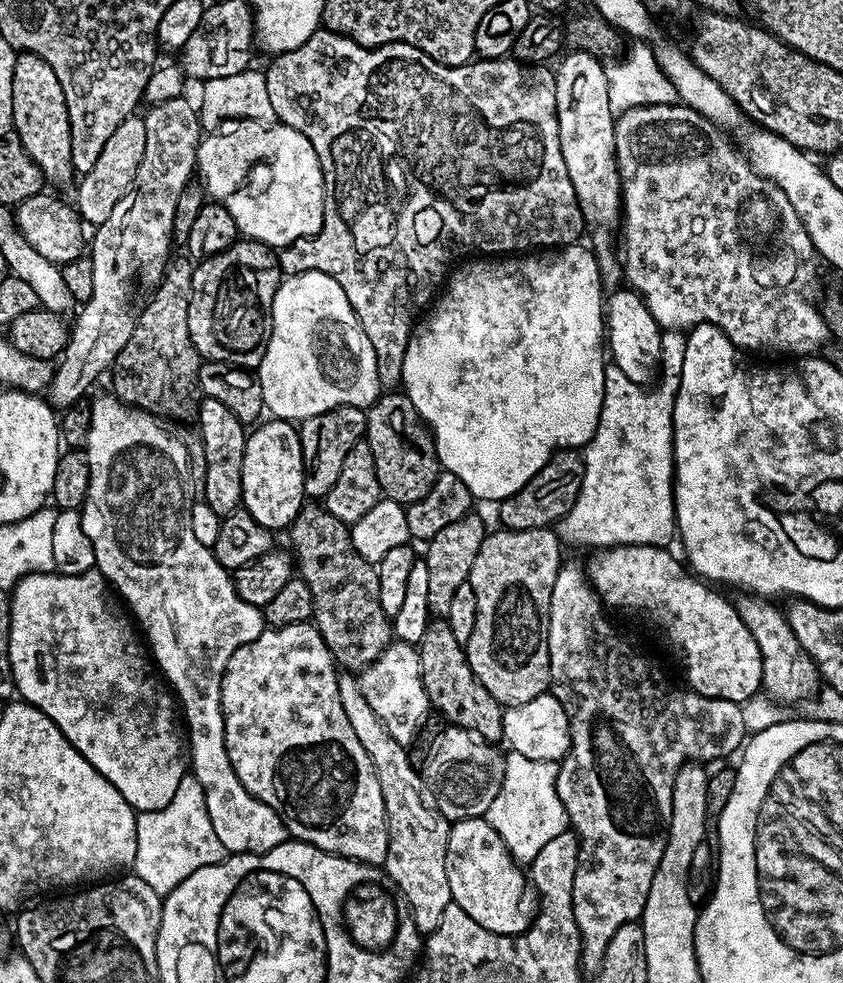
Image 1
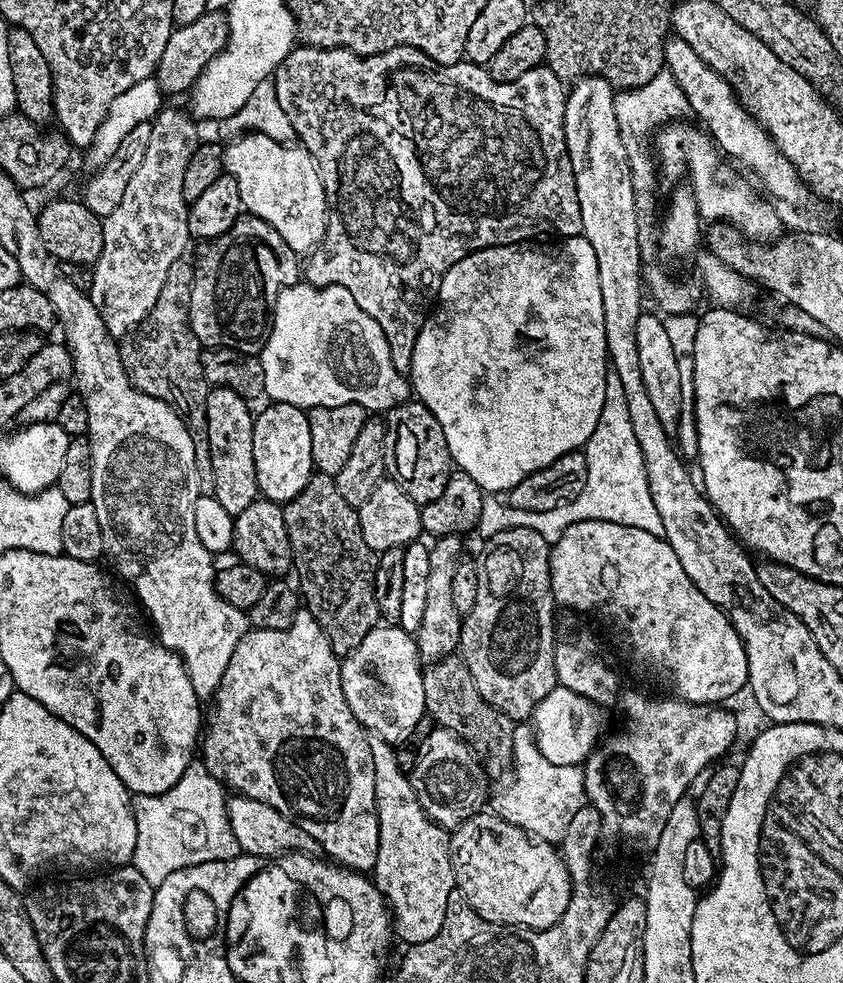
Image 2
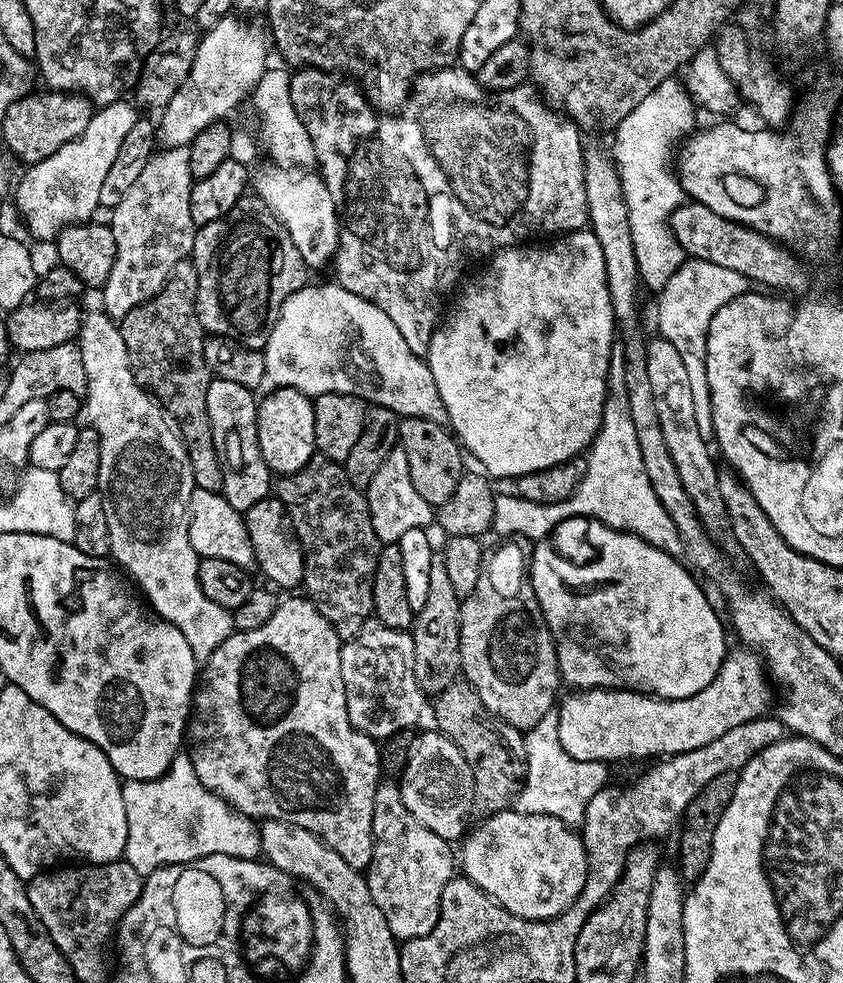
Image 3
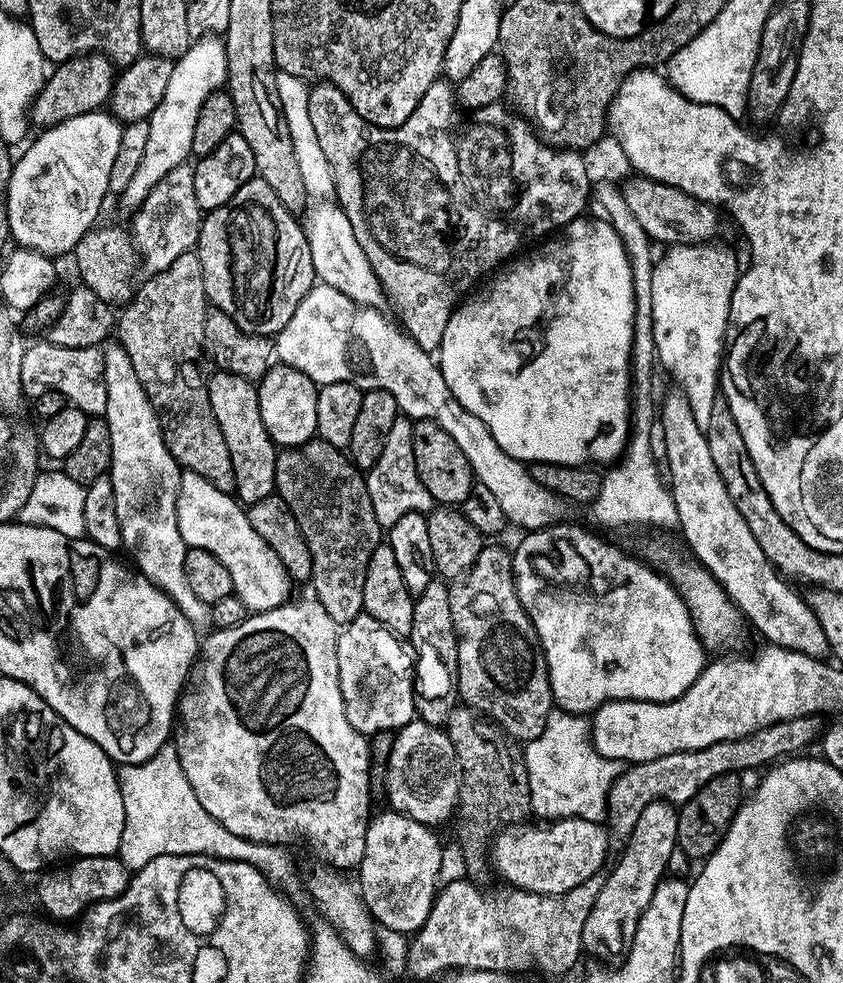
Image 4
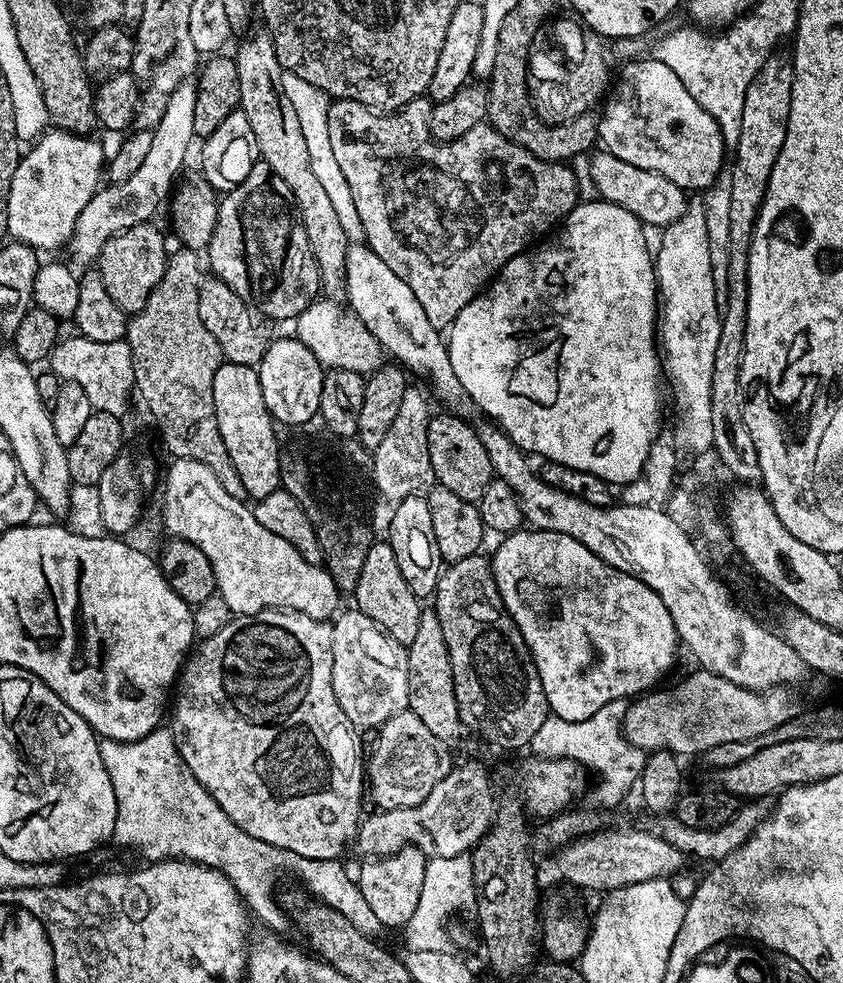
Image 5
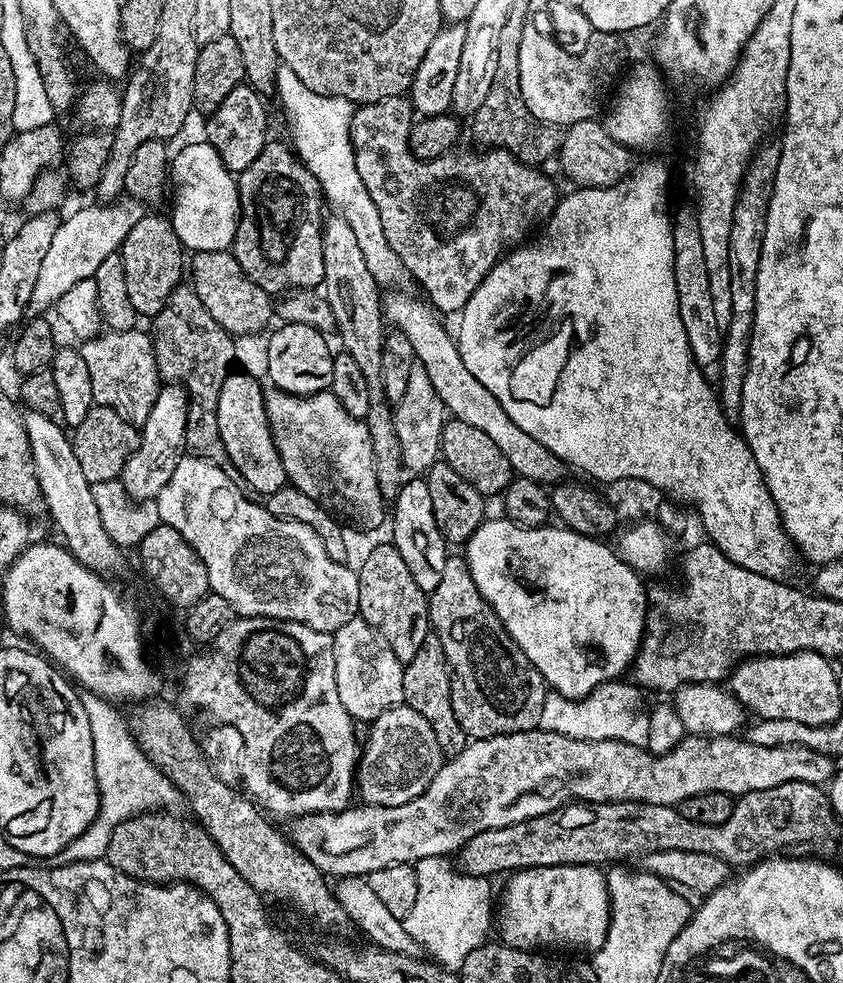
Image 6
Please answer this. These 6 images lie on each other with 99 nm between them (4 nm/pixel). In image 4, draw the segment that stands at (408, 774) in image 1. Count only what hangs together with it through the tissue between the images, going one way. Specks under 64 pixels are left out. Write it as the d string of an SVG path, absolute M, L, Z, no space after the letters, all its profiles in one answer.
M385 810L371 817L366 830L366 850L362 854L362 862L358 866L360 880L358 887L364 904L368 907L373 921L380 928L389 928L405 934L415 934L426 922L432 904L436 901L436 893L440 884L440 853L442 841L435 836L433 829L427 824L420 824L414 818L404 816L401 812Z

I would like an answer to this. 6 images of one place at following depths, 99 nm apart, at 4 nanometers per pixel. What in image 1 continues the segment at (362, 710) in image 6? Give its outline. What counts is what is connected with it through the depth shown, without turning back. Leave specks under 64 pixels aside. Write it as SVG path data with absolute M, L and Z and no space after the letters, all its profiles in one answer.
M393 642L373 664L359 673L358 679L362 696L366 702L370 702L370 710L378 714L394 742L411 745L430 715L426 686L422 682L419 651L411 644Z

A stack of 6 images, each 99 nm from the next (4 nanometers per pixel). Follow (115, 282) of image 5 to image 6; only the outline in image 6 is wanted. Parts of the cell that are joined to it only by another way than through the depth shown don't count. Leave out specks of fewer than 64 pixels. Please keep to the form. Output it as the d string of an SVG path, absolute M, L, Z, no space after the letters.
M144 215L138 226L126 234L119 254L122 266L126 269L126 291L130 297L130 306L134 306L141 317L154 318L166 306L172 291L181 287L180 275L186 272L186 249L180 243L178 234L174 234L171 219L167 215Z

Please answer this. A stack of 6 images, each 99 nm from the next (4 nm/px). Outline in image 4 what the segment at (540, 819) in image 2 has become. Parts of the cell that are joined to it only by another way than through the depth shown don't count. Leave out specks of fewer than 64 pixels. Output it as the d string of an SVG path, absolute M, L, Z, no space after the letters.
M554 708L547 718L547 726L538 738L527 741L523 749L524 765L530 782L530 802L535 815L549 816L555 822L561 818L599 821L608 811L608 789L618 775L618 764L599 756L590 741L590 722L587 717L577 716L561 708Z

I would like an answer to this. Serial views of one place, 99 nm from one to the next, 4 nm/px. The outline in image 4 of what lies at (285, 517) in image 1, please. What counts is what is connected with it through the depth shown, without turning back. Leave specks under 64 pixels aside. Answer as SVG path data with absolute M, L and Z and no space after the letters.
M277 363L269 367L267 374L258 382L258 406L262 414L262 422L270 434L272 443L280 448L296 448L307 440L316 436L316 423L318 422L318 398L316 393L318 385L306 375L291 368L289 364Z

